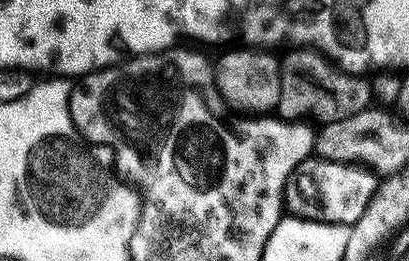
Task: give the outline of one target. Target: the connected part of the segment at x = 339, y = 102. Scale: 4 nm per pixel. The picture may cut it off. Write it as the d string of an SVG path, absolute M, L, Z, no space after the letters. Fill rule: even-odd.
M296 46L280 60L280 93L274 109L279 119L289 122L309 120L323 126L366 110L373 100L372 85L363 75L337 71L321 52Z

